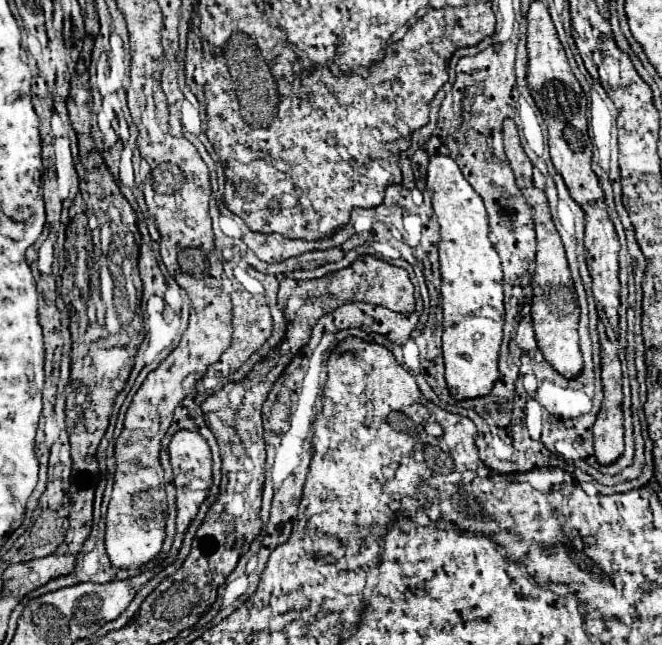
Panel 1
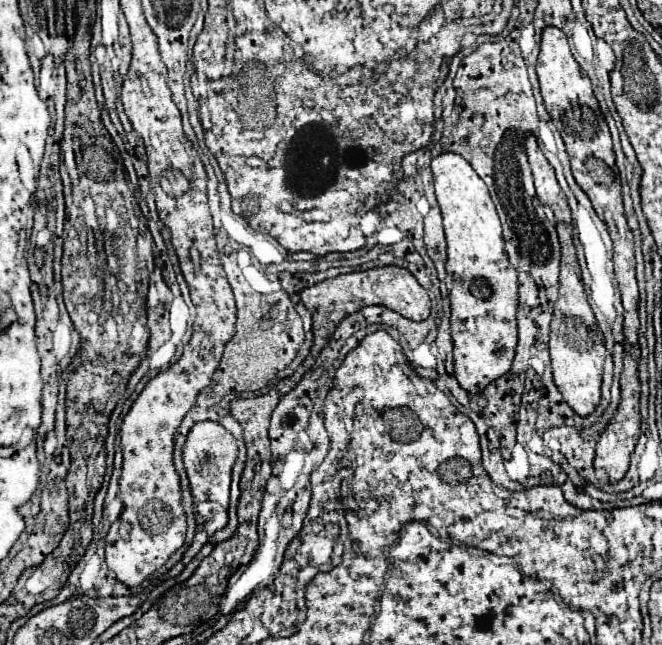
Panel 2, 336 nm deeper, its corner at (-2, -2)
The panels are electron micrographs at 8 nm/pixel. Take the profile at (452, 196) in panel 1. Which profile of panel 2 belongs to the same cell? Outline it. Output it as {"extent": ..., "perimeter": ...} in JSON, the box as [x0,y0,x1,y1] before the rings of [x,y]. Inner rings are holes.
{"extent":[432,152,518,394],"perimeter":[[[446,152],[432,158],[432,172],[448,240],[446,272],[454,280],[450,290],[454,376],[464,390],[478,394],[506,374],[514,360],[518,342],[518,274],[504,252],[502,226],[490,192],[468,160]]]}

